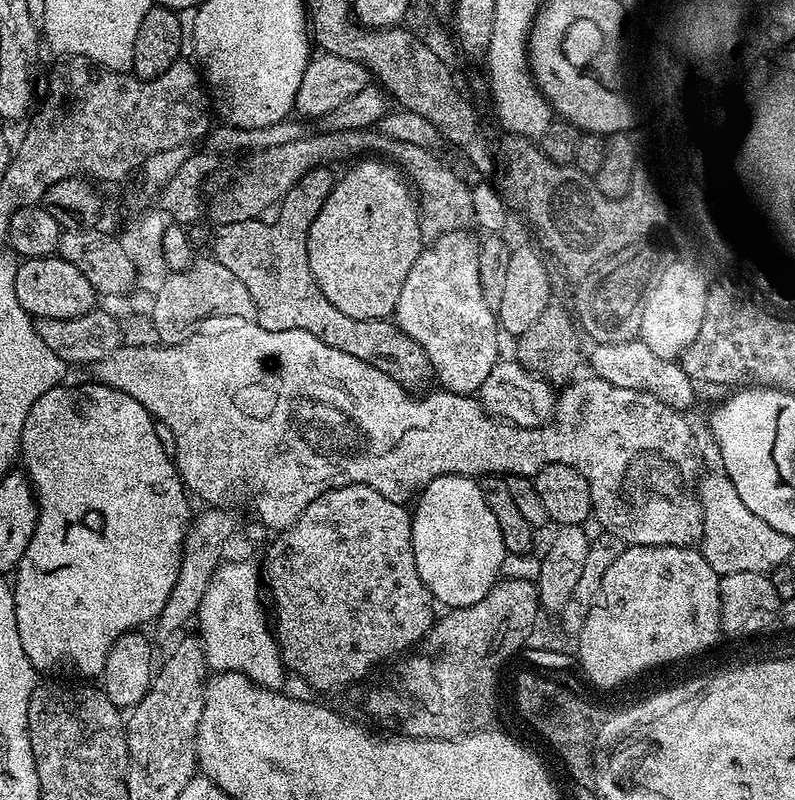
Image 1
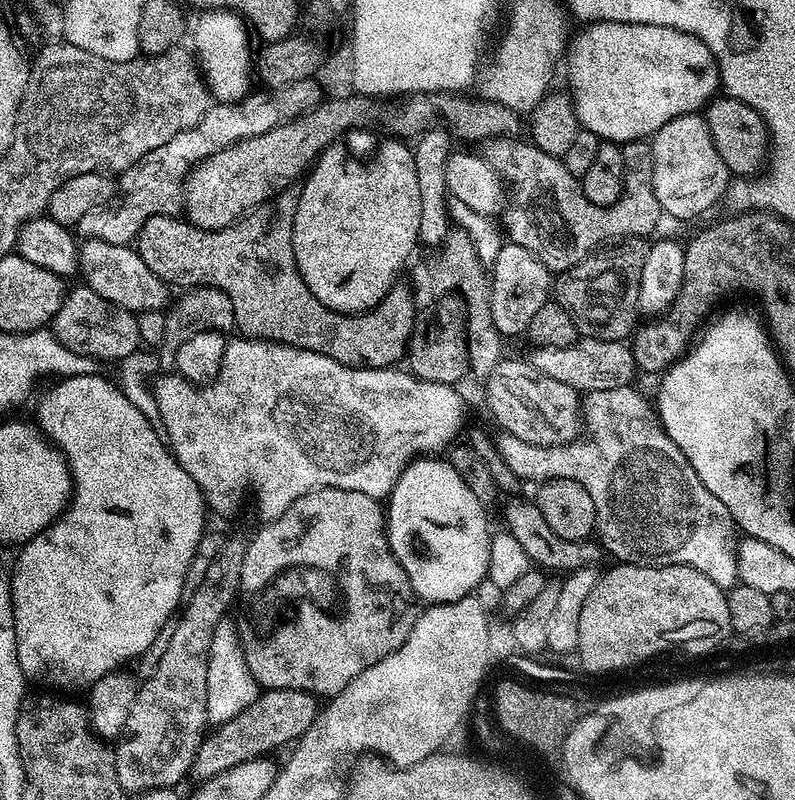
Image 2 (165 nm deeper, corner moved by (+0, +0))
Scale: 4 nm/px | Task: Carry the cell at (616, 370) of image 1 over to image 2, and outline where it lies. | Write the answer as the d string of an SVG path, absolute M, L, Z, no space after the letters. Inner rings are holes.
M580 338L570 346L533 347L531 351L526 356L528 363L533 364L542 374L558 378L558 382L566 382L566 386L575 388L581 394L594 390L627 388L633 383L632 375L638 372L631 347L618 340L594 341L591 338Z

